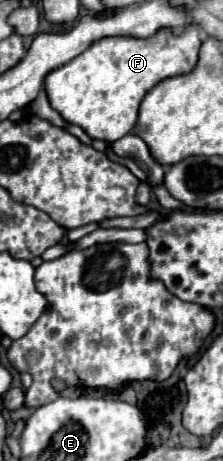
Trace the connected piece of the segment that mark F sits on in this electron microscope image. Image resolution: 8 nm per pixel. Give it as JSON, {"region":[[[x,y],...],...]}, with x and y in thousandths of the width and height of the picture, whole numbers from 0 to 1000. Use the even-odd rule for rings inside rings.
{"region":[[[874,52],[839,56],[812,78],[722,65],[668,87],[570,78],[453,82],[345,126],[211,161],[193,178],[211,217],[291,265],[363,273],[408,299],[534,304],[605,278],[623,226],[704,178],[874,148],[892,100],[901,74]]]}

